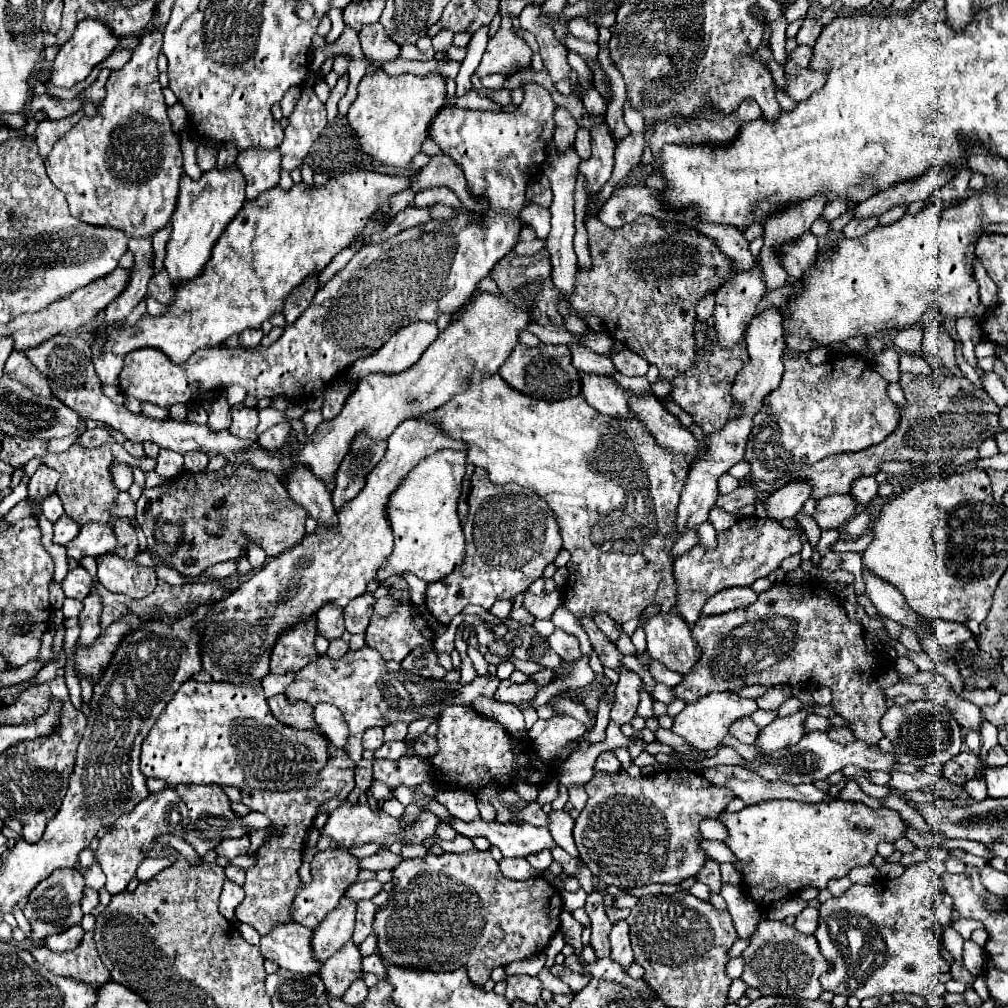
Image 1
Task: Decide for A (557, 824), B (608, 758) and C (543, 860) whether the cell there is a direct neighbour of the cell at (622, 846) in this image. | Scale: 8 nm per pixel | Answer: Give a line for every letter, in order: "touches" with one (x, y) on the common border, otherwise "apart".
A: touches (574, 840)
B: touches (607, 772)
C: apart

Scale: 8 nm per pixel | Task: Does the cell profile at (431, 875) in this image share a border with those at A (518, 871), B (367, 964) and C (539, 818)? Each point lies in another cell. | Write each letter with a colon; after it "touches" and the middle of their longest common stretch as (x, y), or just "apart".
A: touches (514, 879)
B: touches (380, 957)
C: apart

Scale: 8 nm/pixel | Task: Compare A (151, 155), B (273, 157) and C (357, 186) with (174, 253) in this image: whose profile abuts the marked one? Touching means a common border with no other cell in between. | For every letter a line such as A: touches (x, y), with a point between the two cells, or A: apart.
A: touches (178, 194)
B: touches (244, 179)
C: touches (212, 247)

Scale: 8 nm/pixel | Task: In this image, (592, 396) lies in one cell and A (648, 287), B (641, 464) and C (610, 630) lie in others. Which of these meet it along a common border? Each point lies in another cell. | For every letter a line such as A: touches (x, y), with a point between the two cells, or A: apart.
A: apart
B: touches (601, 412)
C: apart

